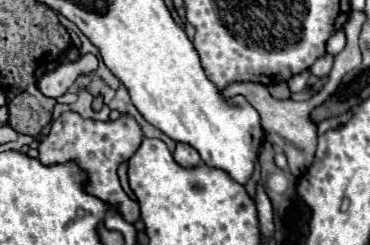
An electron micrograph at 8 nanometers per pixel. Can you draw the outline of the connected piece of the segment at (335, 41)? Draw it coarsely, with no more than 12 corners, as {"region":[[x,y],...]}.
{"region":[[344,30],[328,40],[328,54],[338,54],[346,46]]}

